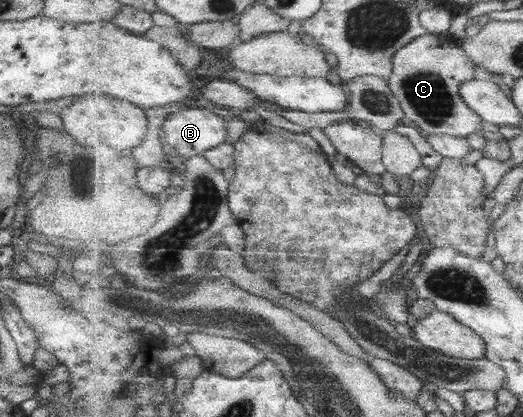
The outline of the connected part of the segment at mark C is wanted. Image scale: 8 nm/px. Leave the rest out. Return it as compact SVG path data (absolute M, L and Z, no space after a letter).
M427 32L403 46L393 56L393 73L390 78L387 78L389 87L398 98L405 116L412 120L423 134L465 137L468 134L478 133L482 129L483 118L475 110L472 110L460 95L460 85L467 80L478 77L481 72L472 62L470 56L466 54L461 44L456 44L456 40L452 41L452 36L449 33L441 36Z

